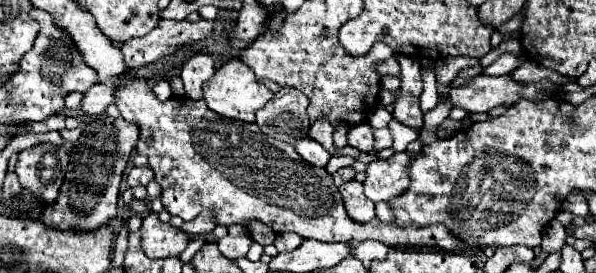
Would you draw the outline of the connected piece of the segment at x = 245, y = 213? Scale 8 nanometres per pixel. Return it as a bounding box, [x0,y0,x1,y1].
[117,81,467,251]

